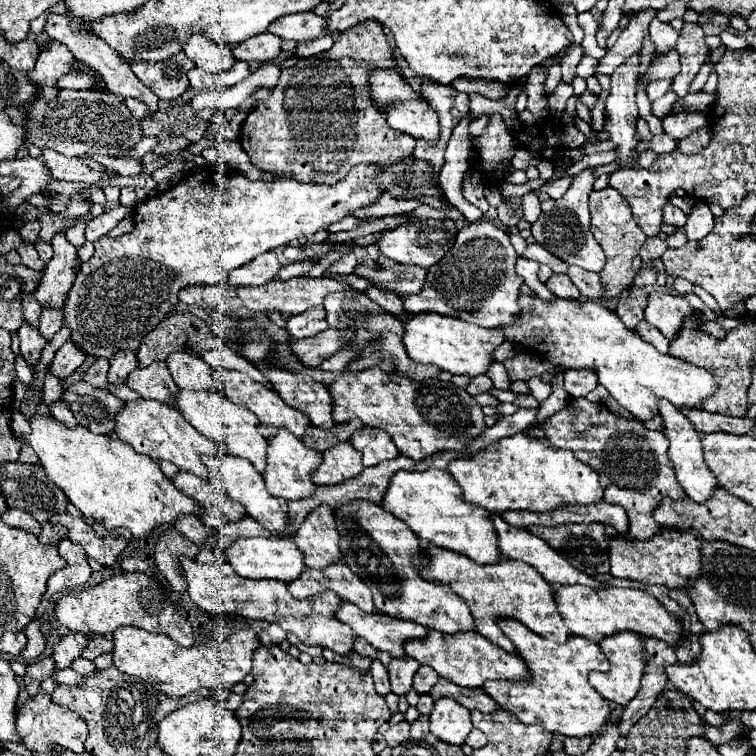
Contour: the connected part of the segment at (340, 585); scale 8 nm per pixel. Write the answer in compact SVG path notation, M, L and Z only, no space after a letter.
M330 565L326 569L306 569L300 579L288 585L288 591L296 599L306 599L320 595L324 591L334 591L342 601L358 605L364 613L374 613L370 587L348 569L348 565Z

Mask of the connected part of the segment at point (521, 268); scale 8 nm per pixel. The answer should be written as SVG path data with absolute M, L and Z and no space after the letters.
M520 257L520 259L516 261L516 273L518 273L520 277L524 277L526 285L528 285L530 289L534 289L536 295L542 297L542 301L551 301L555 296L551 291L548 291L548 287L546 287L544 283L538 281L538 269L540 269L540 263L538 263L538 261L524 259L524 257Z

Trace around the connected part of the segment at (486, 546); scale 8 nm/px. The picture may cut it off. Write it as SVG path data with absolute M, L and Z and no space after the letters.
M398 471L390 481L382 507L402 519L420 539L426 539L436 547L462 553L480 565L502 559L496 541L496 527L492 525L492 515L486 513L486 509L466 503L462 499L460 485L448 471Z

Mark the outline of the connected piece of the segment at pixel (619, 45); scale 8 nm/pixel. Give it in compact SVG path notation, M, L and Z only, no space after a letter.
M654 9L638 11L630 19L630 25L622 31L618 41L614 43L614 47L608 49L606 55L598 61L598 65L594 69L594 75L608 75L610 77L618 65L622 65L634 53L638 53L640 47L642 47L642 41L644 41L644 33L648 31L648 25L650 25L652 17L656 17Z

